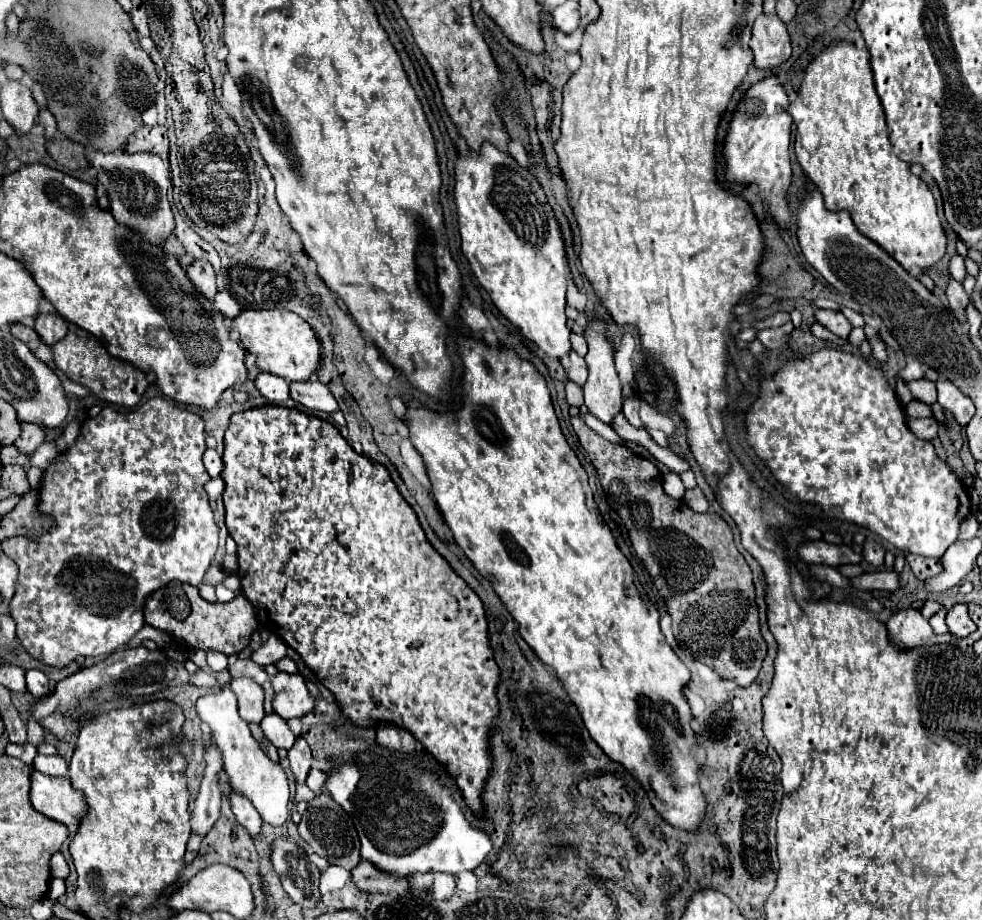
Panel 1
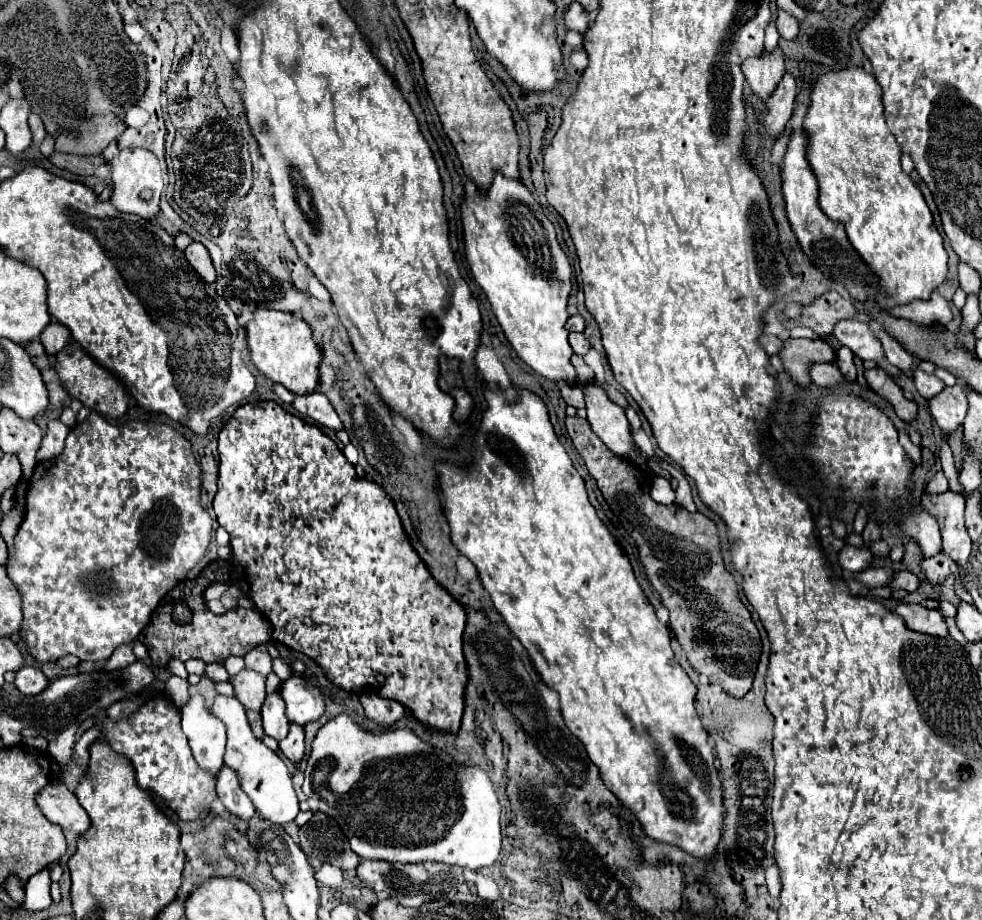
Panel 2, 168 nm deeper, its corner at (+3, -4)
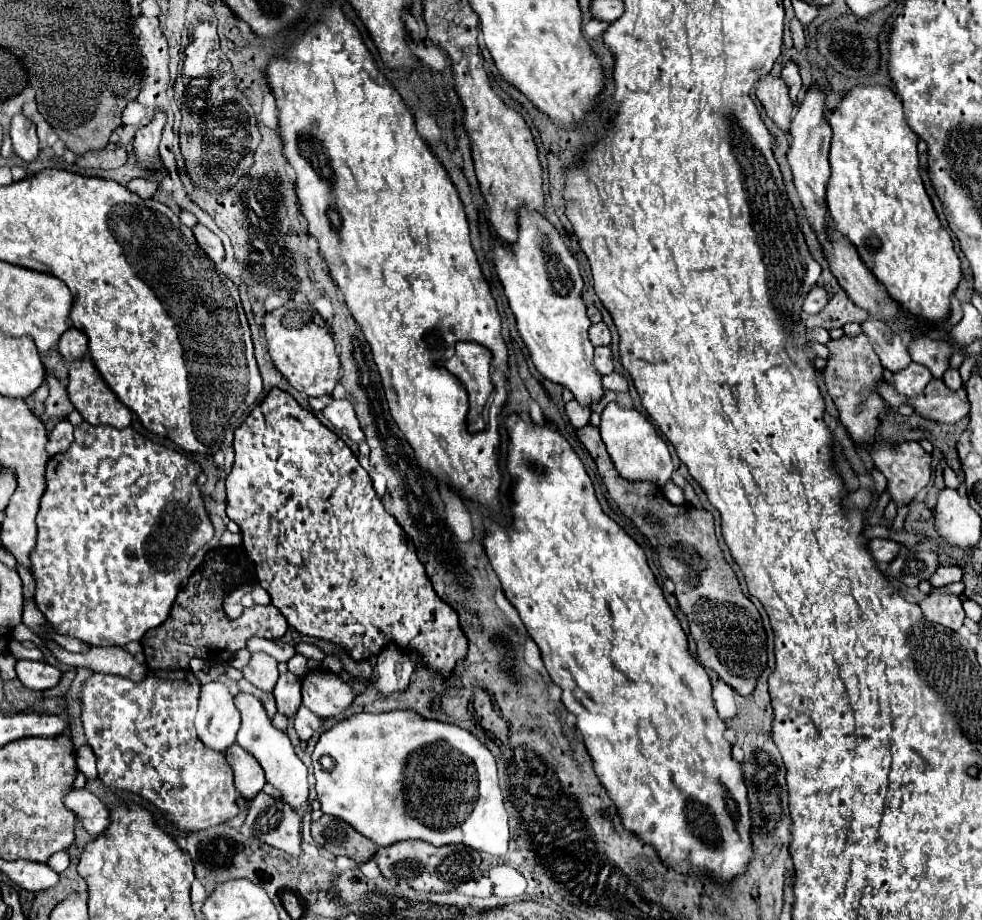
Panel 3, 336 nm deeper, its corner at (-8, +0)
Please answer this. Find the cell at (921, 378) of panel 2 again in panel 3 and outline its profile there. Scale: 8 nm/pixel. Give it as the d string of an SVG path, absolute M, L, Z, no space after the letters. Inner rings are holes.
M947 369L945 375L943 375L943 383L949 387L949 389L959 389L963 387L963 381L961 381L961 375L957 369Z

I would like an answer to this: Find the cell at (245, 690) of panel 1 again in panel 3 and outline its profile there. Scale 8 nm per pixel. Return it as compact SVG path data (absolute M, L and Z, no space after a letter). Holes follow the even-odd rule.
M261 651L253 653L251 661L243 667L243 677L247 677L261 691L273 693L273 687L279 677L277 661L271 659L271 655L267 655L267 653L261 653Z

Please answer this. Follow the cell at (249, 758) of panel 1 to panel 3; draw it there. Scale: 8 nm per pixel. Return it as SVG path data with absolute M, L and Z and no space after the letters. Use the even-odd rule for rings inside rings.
M239 693L235 697L235 705L241 713L241 729L237 733L237 743L247 749L257 761L259 765L263 767L265 771L265 777L267 781L277 789L281 791L283 799L293 807L301 807L305 801L307 801L307 793L309 793L309 785L307 785L307 767L303 765L303 761L295 755L293 751L293 745L287 737L285 731L281 729L275 729L271 719L267 717L261 701L249 693Z

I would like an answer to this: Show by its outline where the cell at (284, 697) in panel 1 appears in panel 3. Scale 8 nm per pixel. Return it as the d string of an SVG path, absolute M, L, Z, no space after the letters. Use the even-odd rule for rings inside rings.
M329 669L309 671L301 679L301 693L303 693L303 705L309 707L321 719L339 715L355 699L353 687L345 683L339 675L331 673Z

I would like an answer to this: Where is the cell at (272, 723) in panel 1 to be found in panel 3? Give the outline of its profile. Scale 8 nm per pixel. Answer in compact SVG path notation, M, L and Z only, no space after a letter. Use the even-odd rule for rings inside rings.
M291 671L281 673L273 695L277 699L277 709L287 717L293 715L301 705L301 679Z

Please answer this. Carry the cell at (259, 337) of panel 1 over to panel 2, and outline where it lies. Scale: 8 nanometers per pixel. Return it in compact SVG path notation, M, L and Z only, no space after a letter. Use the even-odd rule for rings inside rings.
M256 311L254 319L246 325L246 341L250 349L250 361L264 377L284 385L296 395L310 393L318 385L320 353L312 341L310 327L302 319L282 311Z

